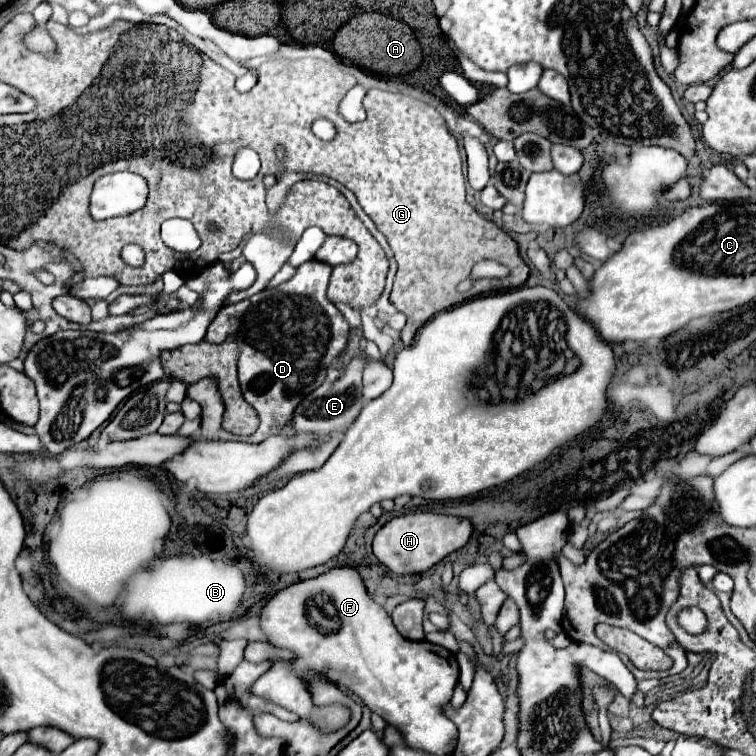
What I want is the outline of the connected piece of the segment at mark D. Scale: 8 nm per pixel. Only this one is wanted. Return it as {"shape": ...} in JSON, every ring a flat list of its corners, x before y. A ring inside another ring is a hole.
{"shape":[[308,261,296,269,296,275,262,293,244,299,234,305,222,307,208,327,204,341,222,343,228,335,234,335,240,345,238,373,244,399,260,415,260,427,250,437,234,437,222,429,224,403,218,385,212,377,200,379,188,385,188,397,202,407,202,437,218,441,246,441,262,443,270,435,290,435,290,415,294,407,314,391,326,379,326,367,336,359,348,343,348,321,326,297,326,283,332,267,328,263]]}

